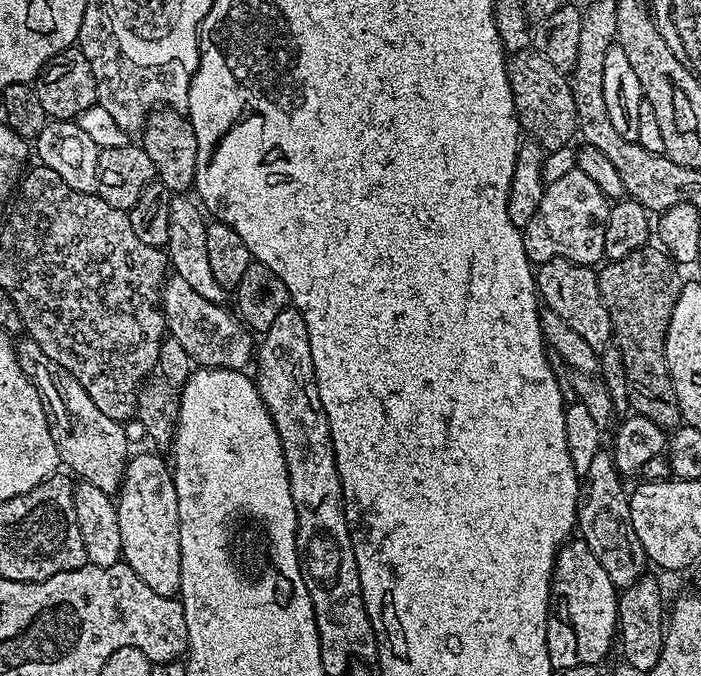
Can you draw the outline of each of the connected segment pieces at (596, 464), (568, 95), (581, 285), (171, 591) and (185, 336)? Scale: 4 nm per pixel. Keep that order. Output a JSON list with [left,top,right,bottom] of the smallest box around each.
[[577,451,648,589],[507,50,578,152],[535,258,613,348],[116,451,182,597],[162,274,253,370]]

